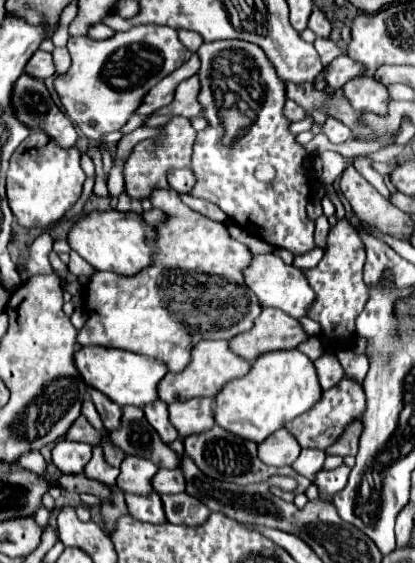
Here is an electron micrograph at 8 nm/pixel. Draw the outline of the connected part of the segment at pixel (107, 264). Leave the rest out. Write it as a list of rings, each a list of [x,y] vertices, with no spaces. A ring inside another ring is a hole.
[[[91,210],[79,216],[67,234],[71,250],[85,258],[95,270],[107,270],[125,276],[137,274],[137,270],[143,270],[149,264],[153,252],[153,238],[153,226],[147,226],[139,214],[117,210]]]

